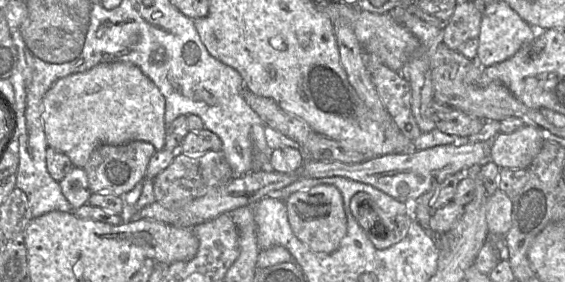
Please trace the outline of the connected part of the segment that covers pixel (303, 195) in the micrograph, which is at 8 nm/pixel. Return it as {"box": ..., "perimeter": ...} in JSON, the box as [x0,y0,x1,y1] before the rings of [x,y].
{"box":[285,184,347,253],"perimeter":[[[320,184],[292,193],[285,199],[288,221],[296,237],[312,250],[331,253],[347,232],[347,218],[341,192],[333,185]]]}

